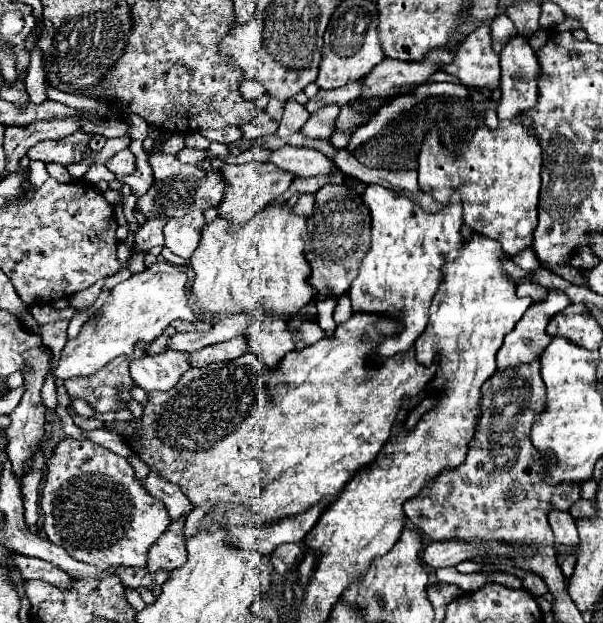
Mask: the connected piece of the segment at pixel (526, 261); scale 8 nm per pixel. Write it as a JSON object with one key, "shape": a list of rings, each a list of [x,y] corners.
{"shape":[[[525,249],[521,257],[513,257],[513,261],[515,261],[521,269],[527,269],[527,271],[533,271],[533,269],[539,267],[539,261],[537,261],[537,257],[535,257],[535,251],[529,251],[529,249]]]}

